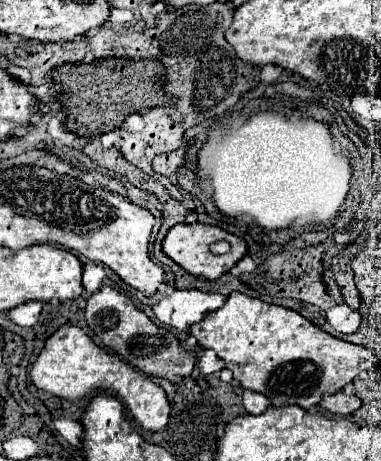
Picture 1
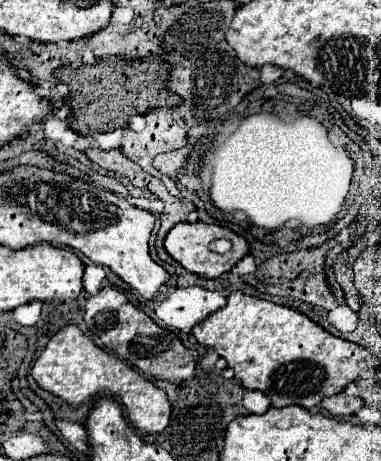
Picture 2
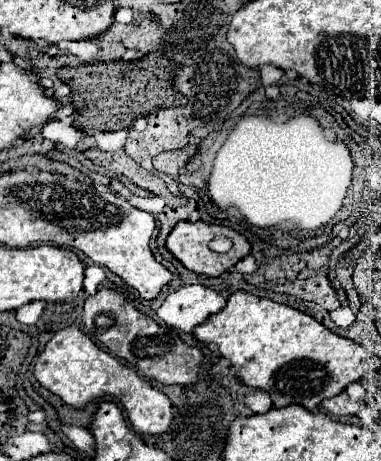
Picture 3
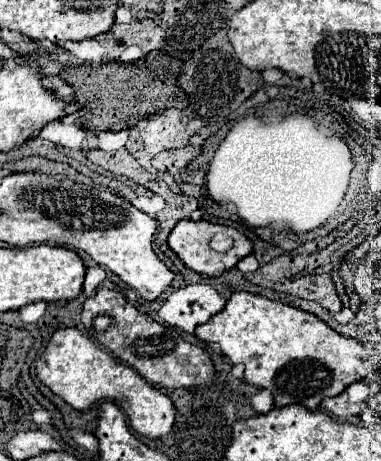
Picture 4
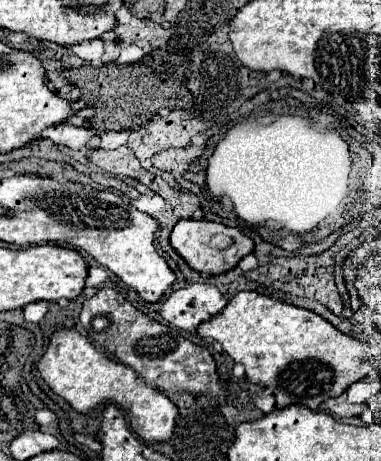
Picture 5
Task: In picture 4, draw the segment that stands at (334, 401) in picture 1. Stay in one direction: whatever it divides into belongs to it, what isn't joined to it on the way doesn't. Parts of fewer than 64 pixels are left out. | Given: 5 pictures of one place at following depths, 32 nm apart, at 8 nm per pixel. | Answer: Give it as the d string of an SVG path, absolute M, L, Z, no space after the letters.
M342 392L340 396L334 396L334 398L326 398L326 400L322 402L322 406L324 406L330 414L340 416L340 418L346 418L346 416L360 416L362 410L364 410L362 404L350 404L346 392Z

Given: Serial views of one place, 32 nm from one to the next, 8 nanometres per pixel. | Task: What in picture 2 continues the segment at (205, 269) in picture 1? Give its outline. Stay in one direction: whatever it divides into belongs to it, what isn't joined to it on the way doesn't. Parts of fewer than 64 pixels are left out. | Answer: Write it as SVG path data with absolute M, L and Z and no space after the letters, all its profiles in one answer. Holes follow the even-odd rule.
M180 222L180 224L176 224L176 226L168 232L168 236L166 236L166 240L164 240L164 248L166 248L166 252L168 252L176 262L180 262L188 272L194 272L194 274L206 276L206 278L218 278L220 274L230 272L230 268L232 268L238 260L242 260L242 258L248 254L248 250L250 250L248 242L246 242L242 236L238 236L236 232L232 232L230 228L222 228L222 226L216 226L216 224L204 224L204 222L194 222L194 224L190 224L190 222ZM216 238L228 238L228 240L232 240L232 250L226 252L226 254L210 252L208 244L210 244L212 240L216 240Z

